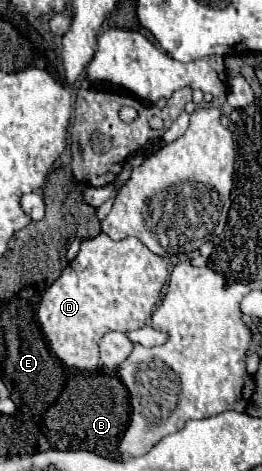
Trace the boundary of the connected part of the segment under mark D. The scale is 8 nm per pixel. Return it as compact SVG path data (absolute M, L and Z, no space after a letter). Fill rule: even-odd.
M99 233L93 239L81 241L77 257L65 267L61 277L43 293L39 303L37 319L49 341L49 348L67 367L95 369L99 365L99 339L107 331L129 331L139 329L151 317L151 311L161 295L167 281L167 263L163 257L151 253L139 239L127 237L123 241L113 241L109 235Z

